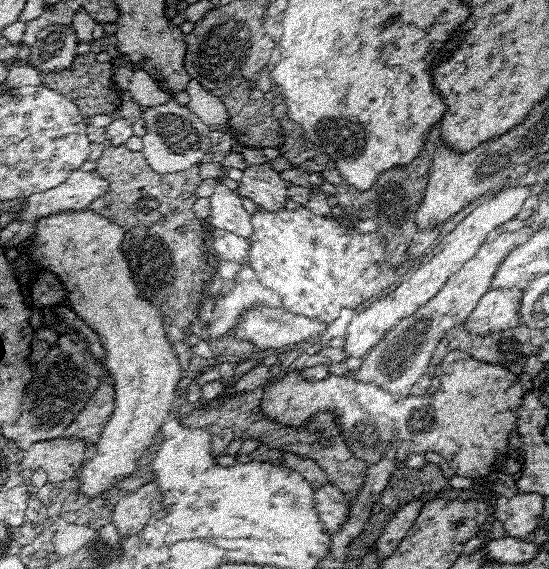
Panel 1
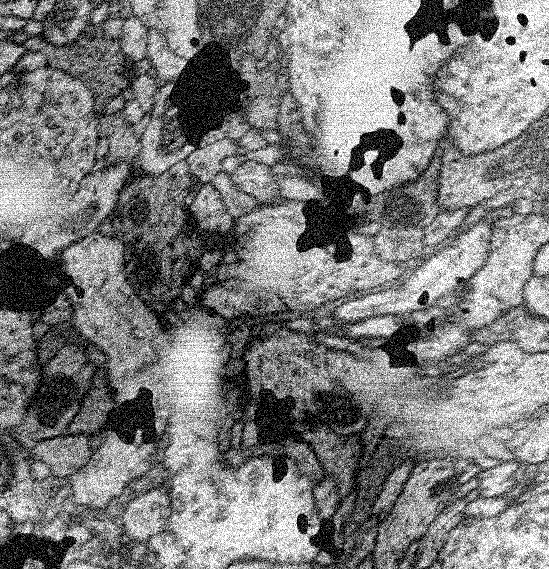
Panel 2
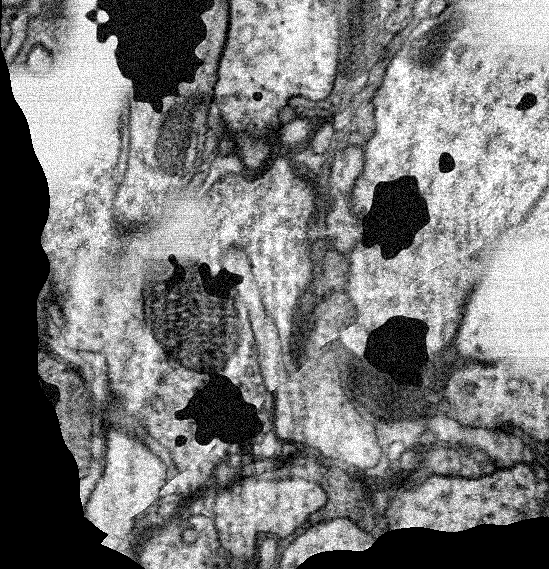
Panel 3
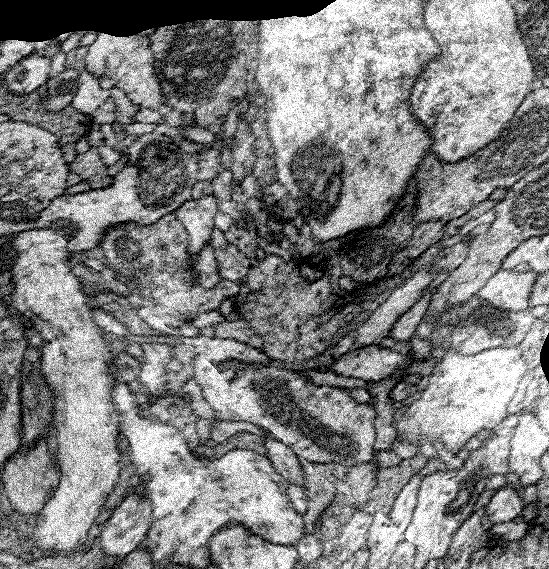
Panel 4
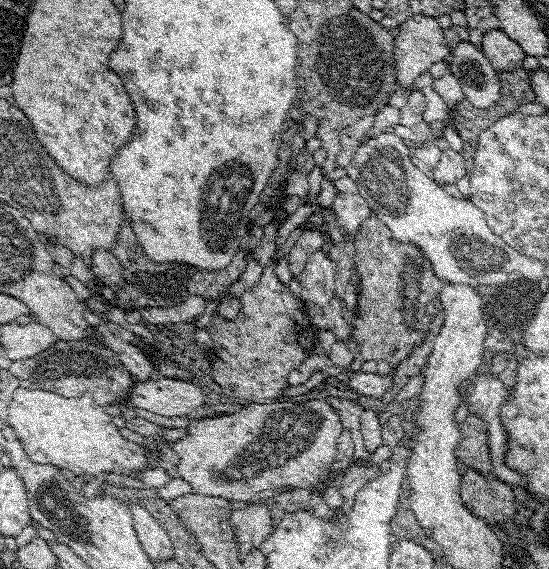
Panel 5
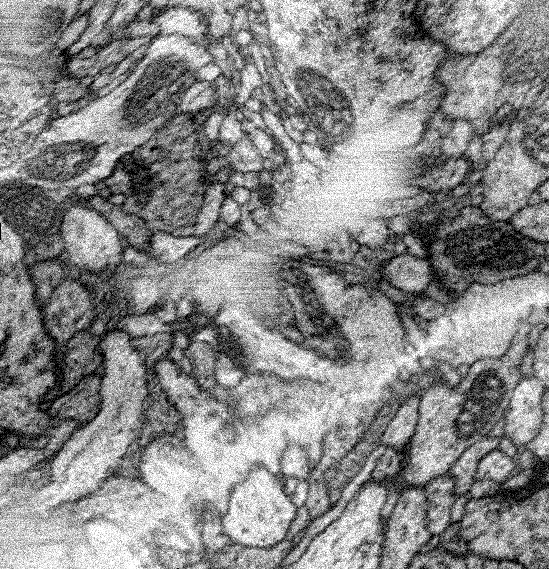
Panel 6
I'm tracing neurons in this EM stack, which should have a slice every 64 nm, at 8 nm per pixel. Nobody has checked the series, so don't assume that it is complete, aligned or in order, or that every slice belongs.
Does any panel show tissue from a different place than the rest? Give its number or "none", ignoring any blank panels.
3

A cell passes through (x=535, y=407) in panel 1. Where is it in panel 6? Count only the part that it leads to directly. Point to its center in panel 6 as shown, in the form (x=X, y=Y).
(x=523, y=419)

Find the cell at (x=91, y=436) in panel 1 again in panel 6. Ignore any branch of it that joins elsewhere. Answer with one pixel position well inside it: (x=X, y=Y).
(x=80, y=359)

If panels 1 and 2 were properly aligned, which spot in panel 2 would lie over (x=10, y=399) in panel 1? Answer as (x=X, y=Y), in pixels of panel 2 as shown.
(x=8, y=405)

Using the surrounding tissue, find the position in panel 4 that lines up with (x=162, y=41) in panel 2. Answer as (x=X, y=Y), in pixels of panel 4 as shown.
(x=117, y=93)

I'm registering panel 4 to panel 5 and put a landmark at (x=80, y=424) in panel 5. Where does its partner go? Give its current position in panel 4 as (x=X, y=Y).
(x=460, y=383)

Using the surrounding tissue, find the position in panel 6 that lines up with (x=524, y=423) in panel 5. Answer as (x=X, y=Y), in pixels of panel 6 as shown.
(x=28, y=355)

